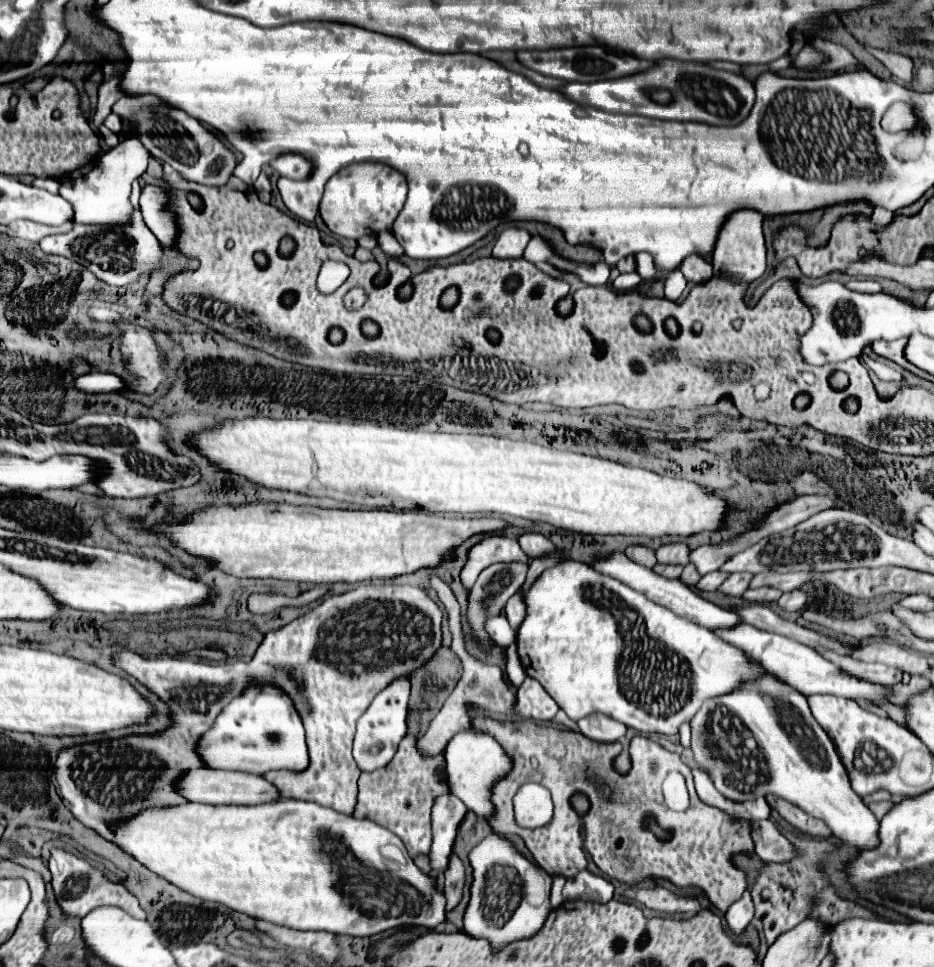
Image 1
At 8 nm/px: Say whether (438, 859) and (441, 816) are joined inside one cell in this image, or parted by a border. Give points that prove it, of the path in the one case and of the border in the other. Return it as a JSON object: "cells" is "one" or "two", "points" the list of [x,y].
{"cells":"one","points":[[439,838]]}

